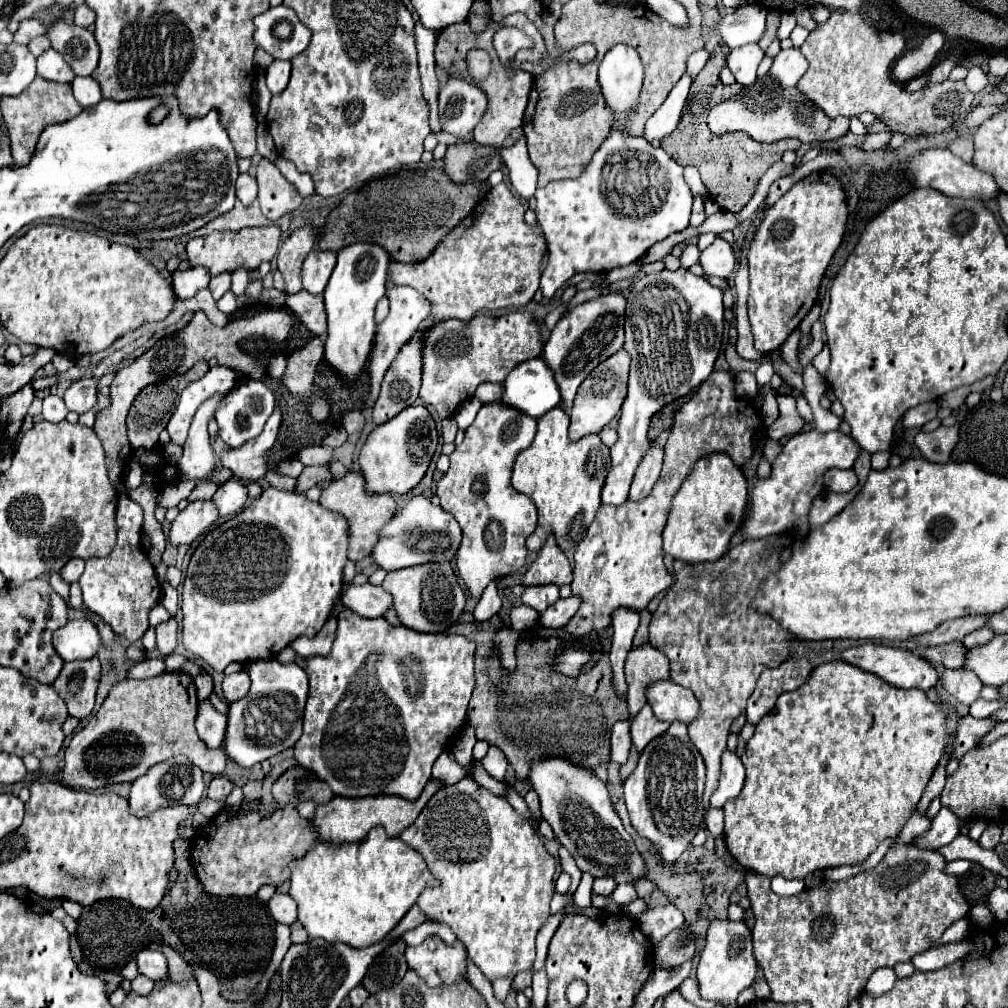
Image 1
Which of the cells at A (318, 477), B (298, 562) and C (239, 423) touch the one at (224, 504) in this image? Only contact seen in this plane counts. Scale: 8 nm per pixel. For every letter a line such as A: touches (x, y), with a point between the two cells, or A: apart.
A: apart
B: touches (241, 510)
C: apart

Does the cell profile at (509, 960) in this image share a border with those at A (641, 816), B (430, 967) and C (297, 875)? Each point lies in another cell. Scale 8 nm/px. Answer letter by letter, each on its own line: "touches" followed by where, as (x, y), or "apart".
A: apart
B: touches (464, 946)
C: touches (426, 866)

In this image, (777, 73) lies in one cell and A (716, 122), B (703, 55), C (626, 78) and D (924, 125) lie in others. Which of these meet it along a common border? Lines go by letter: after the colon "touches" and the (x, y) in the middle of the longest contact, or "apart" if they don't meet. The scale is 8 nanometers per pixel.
A: touches (779, 82)
B: apart
C: apart
D: touches (808, 65)

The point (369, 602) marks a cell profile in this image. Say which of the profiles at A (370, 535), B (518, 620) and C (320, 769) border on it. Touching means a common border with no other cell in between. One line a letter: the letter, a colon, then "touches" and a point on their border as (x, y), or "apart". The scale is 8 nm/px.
A: apart
B: apart
C: touches (360, 615)

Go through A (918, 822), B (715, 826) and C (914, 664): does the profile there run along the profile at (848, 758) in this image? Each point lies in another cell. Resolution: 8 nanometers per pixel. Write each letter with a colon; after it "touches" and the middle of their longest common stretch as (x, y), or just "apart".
A: touches (906, 822)
B: touches (723, 821)
C: touches (879, 676)

